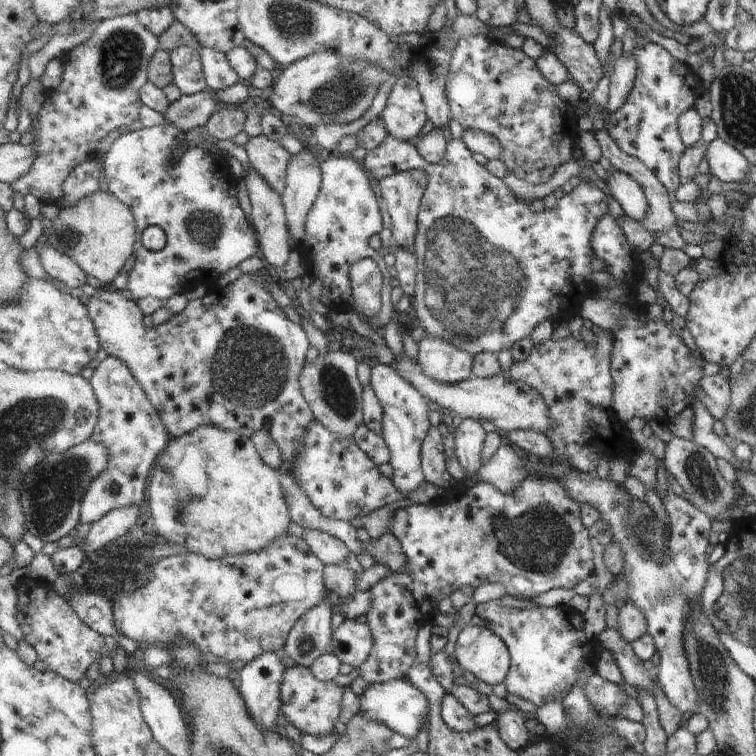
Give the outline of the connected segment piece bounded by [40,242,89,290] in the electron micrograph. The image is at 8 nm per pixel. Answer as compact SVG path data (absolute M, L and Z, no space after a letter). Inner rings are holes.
M49 242L42 247L40 252L42 266L45 267L45 271L51 277L51 279L57 279L63 281L66 285L69 285L71 289L80 289L89 284L87 279L87 273L75 262L70 256L55 250L51 247Z

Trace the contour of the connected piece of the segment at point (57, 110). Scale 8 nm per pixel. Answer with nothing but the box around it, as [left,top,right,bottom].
[10,14,160,205]

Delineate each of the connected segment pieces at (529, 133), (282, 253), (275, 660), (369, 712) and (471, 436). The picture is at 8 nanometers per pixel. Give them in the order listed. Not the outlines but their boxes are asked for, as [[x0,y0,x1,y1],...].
[[447,36,581,184],[245,166,293,268],[237,652,287,729],[358,678,430,739],[453,419,485,477]]

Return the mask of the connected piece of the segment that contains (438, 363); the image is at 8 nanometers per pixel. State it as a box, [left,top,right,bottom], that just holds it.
[419,334,472,383]

